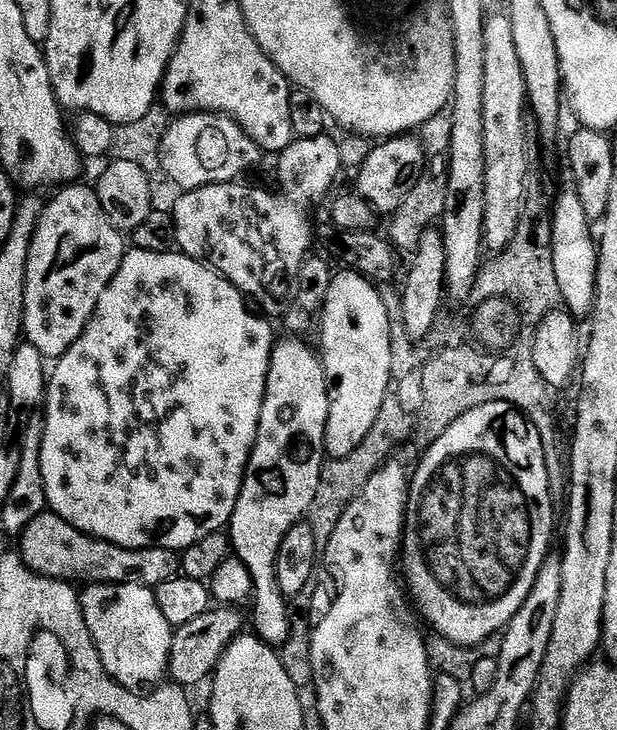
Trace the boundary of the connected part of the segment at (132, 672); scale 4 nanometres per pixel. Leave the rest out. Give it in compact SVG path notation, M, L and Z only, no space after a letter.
M141 583L98 584L85 587L78 596L79 614L96 647L100 665L125 690L144 690L148 688L147 684L159 685L165 679L163 676L166 676L174 628L159 613L153 593L151 587Z

